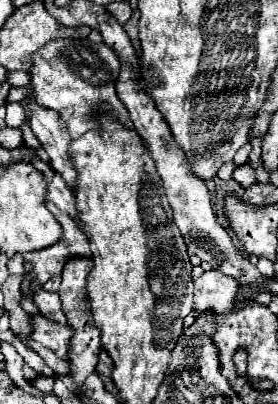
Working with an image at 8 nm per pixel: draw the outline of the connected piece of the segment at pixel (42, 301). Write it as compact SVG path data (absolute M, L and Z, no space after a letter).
M33 282L33 284L29 286L29 290L31 290L31 294L33 294L33 302L37 304L39 312L41 312L45 318L49 318L49 320L53 320L53 322L59 322L59 324L67 324L67 318L65 318L65 314L63 314L63 310L61 310L61 300L59 300L57 294L45 292L45 290L39 286L39 282Z

